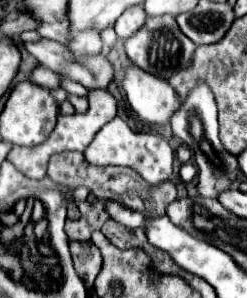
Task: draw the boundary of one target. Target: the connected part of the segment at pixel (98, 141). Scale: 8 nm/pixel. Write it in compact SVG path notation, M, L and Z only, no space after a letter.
M115 118L111 122L107 122L97 136L93 138L93 142L87 146L84 151L85 160L88 163L97 164L97 166L129 166L133 168L139 176L145 179L149 187L158 185L157 183L172 182L177 185L181 182L174 175L173 163L175 160L175 150L171 148L171 144L157 134L143 134L143 132L133 132L127 122L123 122L121 118Z

